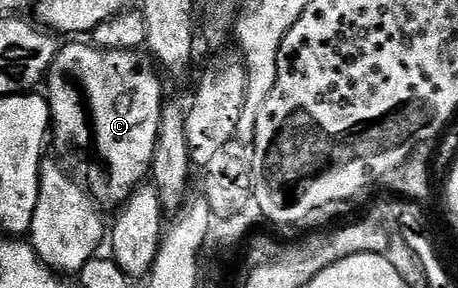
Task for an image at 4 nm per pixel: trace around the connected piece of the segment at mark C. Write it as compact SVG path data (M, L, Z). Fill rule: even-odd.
M70 41L67 43L70 43L67 47L66 44L59 46L58 55L50 66L50 74L44 80L44 87L47 87L45 90L48 92L50 117L52 120L52 147L54 143L55 149L58 150L56 152L57 158L81 180L95 203L101 205L103 208L114 206L114 208L117 208L119 205L125 203L135 188L145 180L142 178L147 178L150 175L150 163L154 160L154 150L156 149L156 141L158 140L160 117L162 116L162 104L164 102L162 87L164 88L164 79L156 70L155 64L145 54L138 51L104 51L100 47L95 47L93 42L90 41Z

